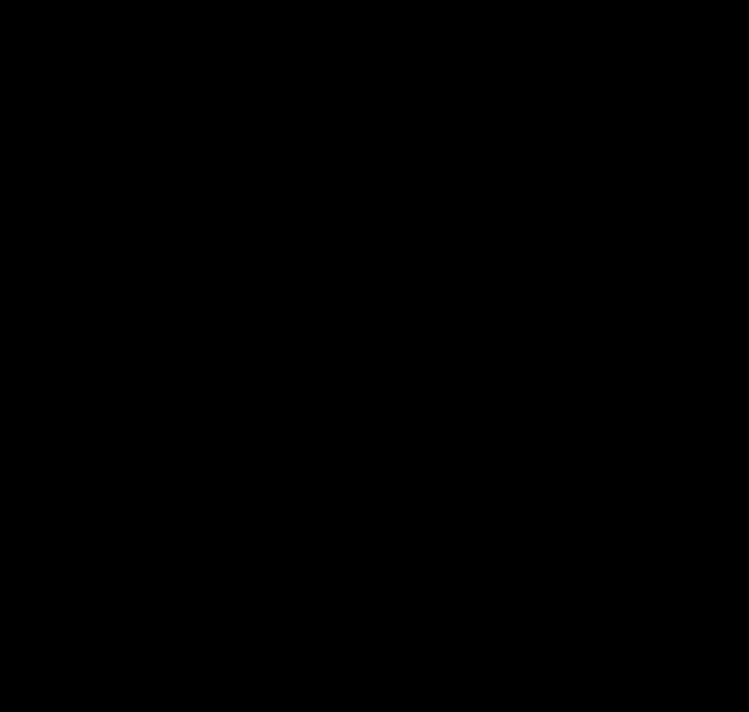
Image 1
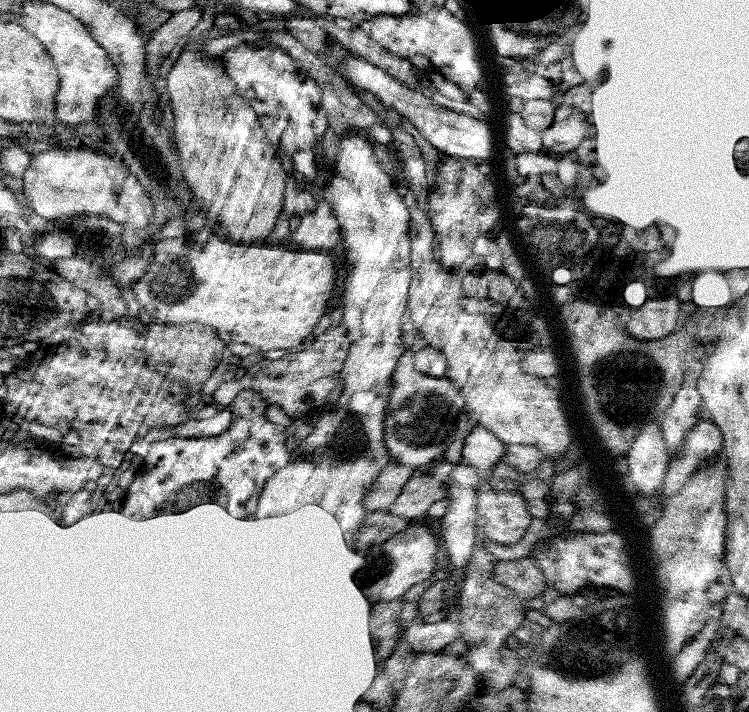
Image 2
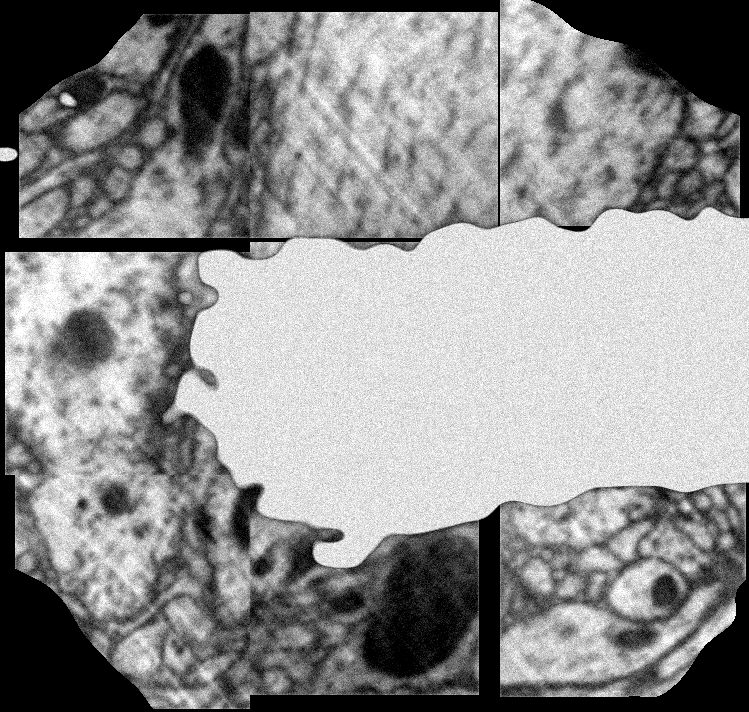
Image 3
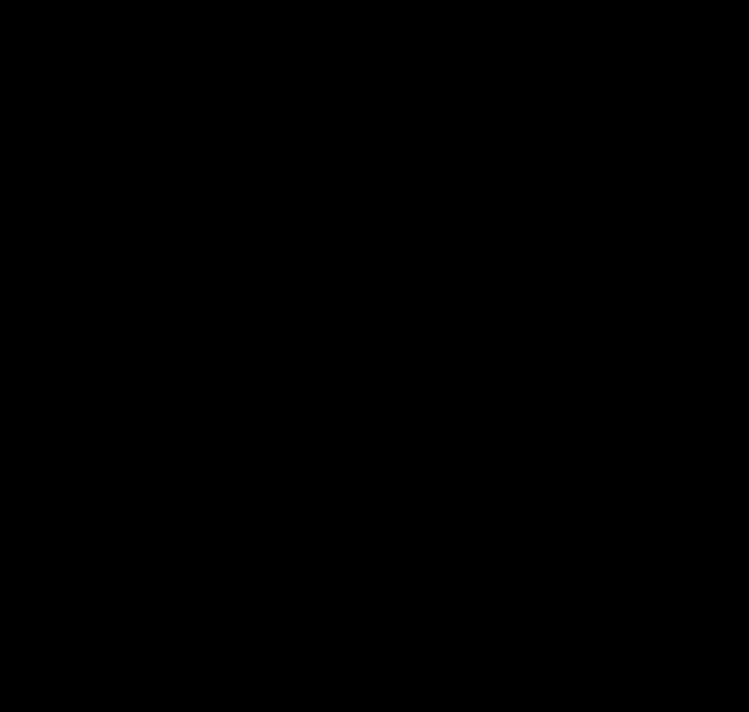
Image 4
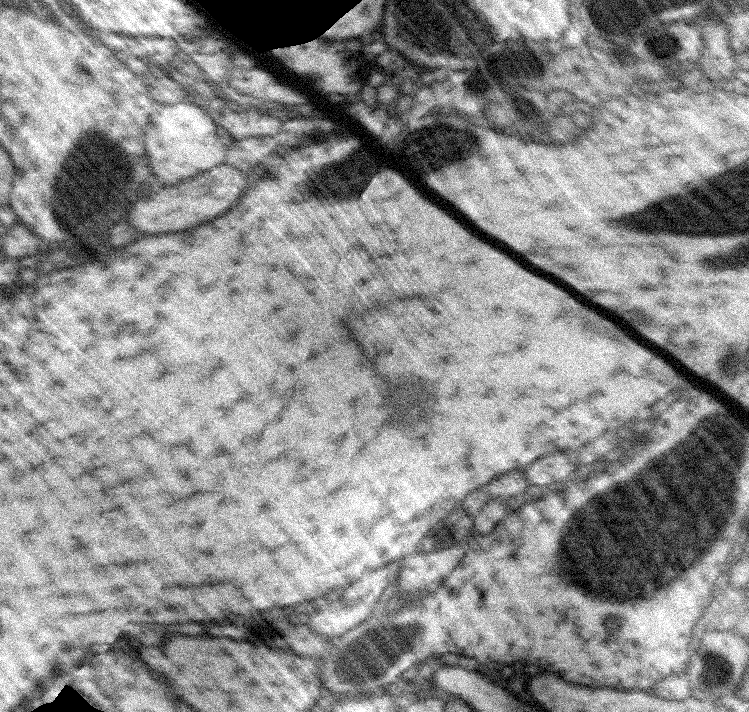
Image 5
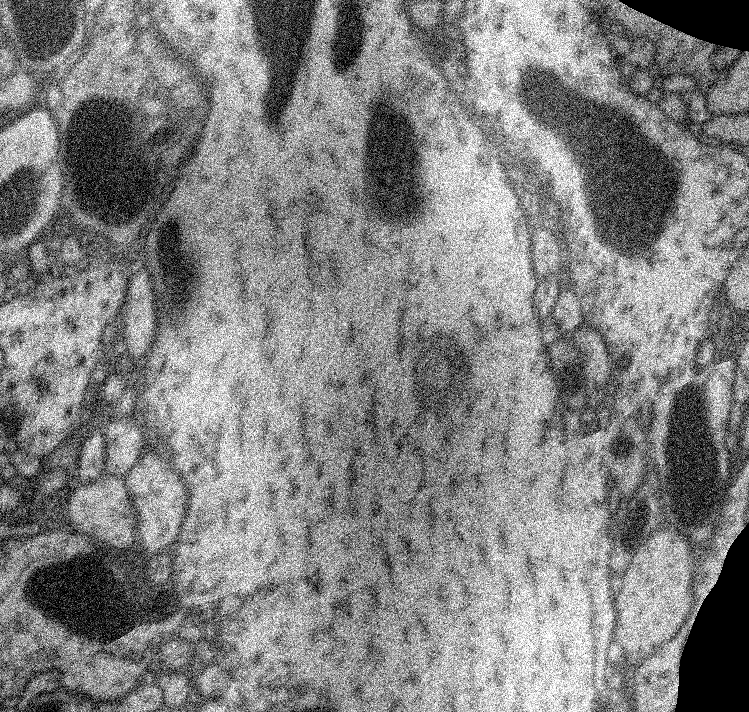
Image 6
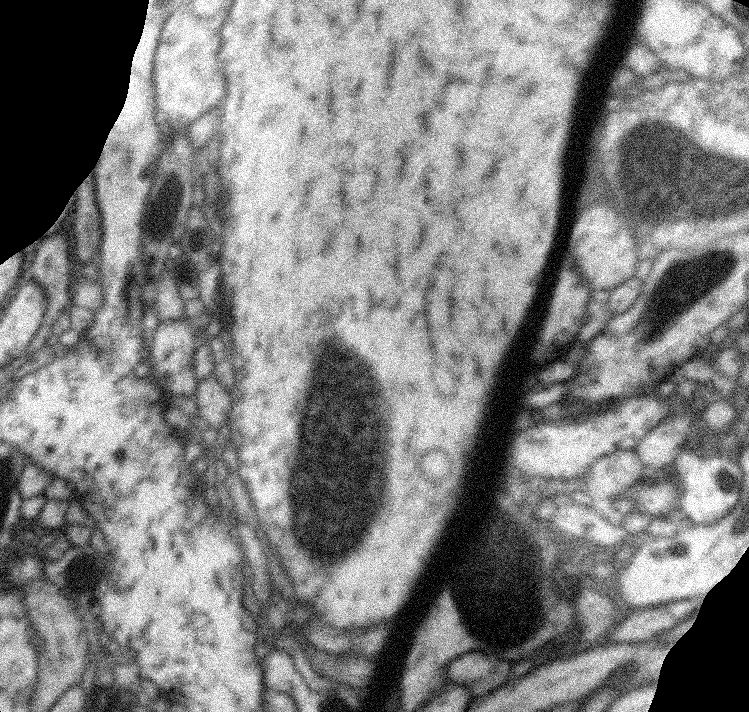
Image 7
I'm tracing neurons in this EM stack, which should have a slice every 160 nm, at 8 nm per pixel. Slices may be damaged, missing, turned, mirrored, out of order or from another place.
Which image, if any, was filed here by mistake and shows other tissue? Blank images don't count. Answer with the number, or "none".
2

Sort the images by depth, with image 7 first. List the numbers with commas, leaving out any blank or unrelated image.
7, 3, 6, 5

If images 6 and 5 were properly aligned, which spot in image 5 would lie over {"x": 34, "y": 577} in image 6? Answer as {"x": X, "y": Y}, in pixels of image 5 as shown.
{"x": 89, "y": 112}

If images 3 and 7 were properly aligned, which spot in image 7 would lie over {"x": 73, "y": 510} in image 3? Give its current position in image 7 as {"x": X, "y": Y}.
{"x": 131, "y": 612}

